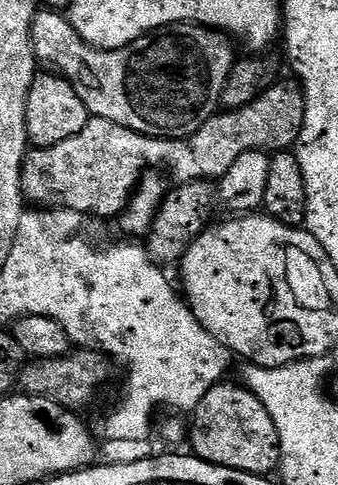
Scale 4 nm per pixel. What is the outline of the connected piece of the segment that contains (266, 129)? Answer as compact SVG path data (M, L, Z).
M279 81L260 93L248 105L235 111L219 110L211 119L204 121L196 133L186 139L154 139L144 133L136 133L124 125L116 125L116 121L90 118L76 137L68 137L68 141L60 141L55 147L39 147L27 150L22 166L22 193L27 204L38 209L61 209L77 211L83 217L95 215L98 219L110 219L121 216L130 204L130 196L134 194L141 178L151 169L161 169L175 184L192 181L217 181L221 179L236 157L249 151L265 151L277 153L293 148L298 141L300 129L305 125L304 101L302 89L297 82Z

